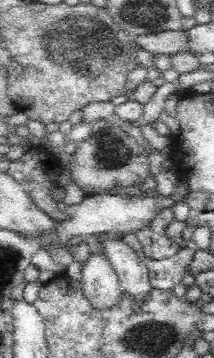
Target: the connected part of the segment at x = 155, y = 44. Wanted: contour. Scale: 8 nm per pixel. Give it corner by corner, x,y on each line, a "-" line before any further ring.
185,30
159,31
152,35
136,35
136,43
140,48
150,51
154,56
188,52
188,36

